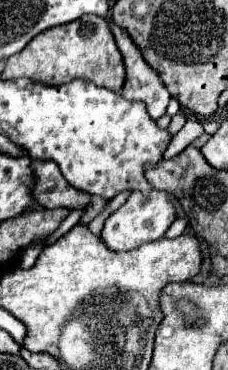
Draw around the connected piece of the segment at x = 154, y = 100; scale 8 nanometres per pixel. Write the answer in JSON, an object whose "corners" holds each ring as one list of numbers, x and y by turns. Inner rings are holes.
{"corners":[[116,23,110,25,116,45,124,57,126,67,126,81,122,87,122,95,130,101,144,101,148,107,148,115,152,119,158,119,166,113,166,105,170,101,168,89,164,89,164,83,160,81,158,73,152,71,152,67,144,61,140,49,134,45,130,35]]}

